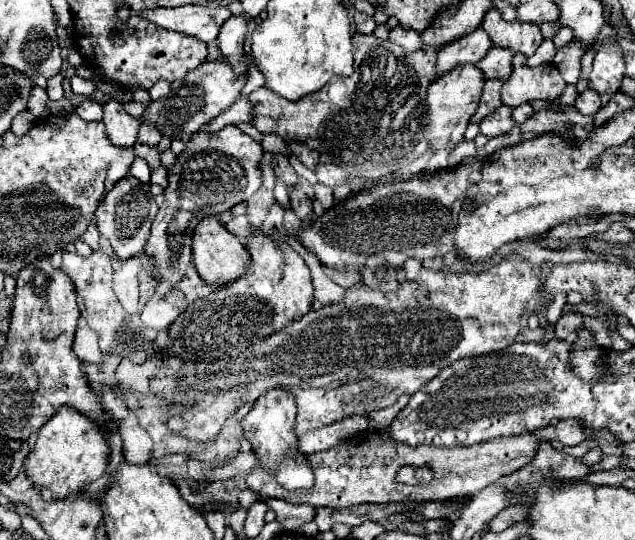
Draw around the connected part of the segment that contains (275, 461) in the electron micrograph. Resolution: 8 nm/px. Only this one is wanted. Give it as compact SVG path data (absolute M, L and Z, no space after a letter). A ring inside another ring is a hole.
M267 389L255 403L253 409L243 417L243 431L245 437L251 441L253 449L257 451L261 467L271 473L285 489L301 489L313 485L313 471L305 455L295 455L297 451L297 437L293 433L295 427L295 397L287 389Z

